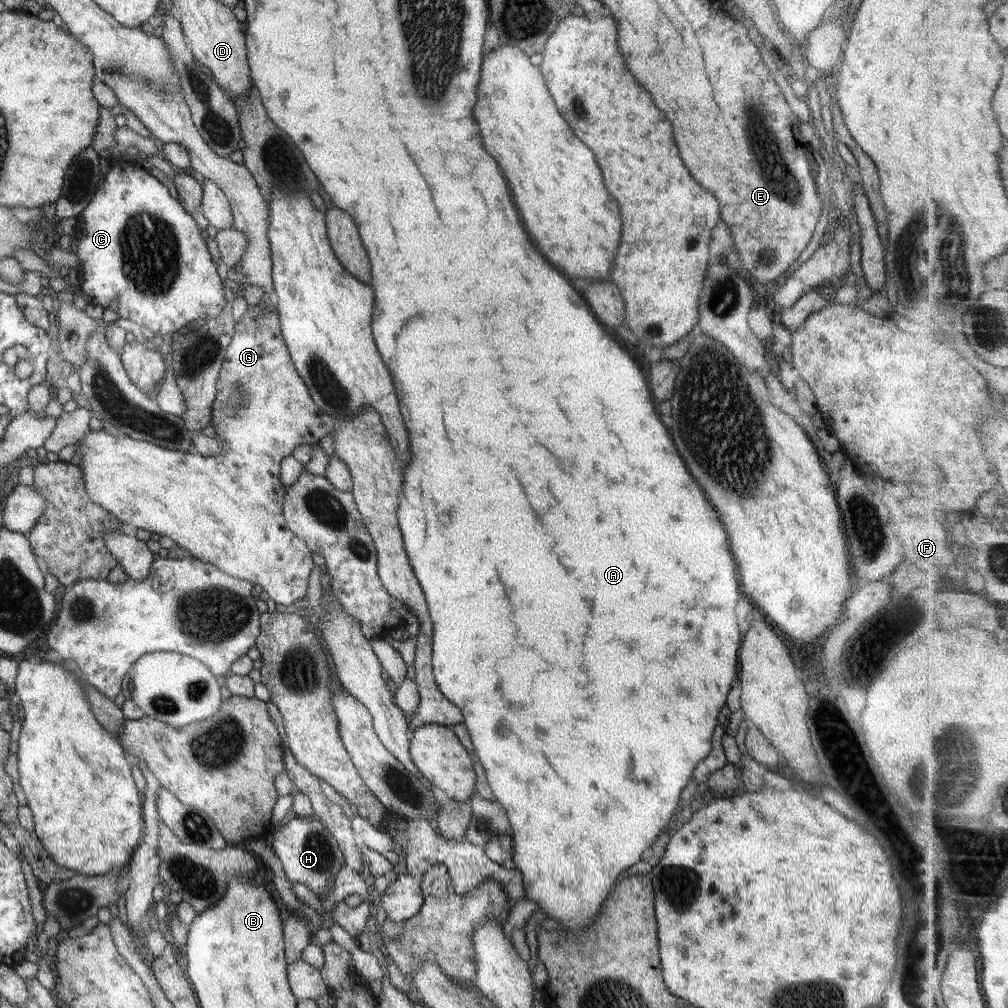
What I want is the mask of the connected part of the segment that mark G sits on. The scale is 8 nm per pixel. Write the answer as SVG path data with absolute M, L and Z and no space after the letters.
M248 305L244 314L234 322L234 331L225 349L215 388L215 400L212 402L209 425L224 437L222 453L219 456L201 457L185 455L167 448L159 448L159 446L155 446L150 442L133 440L127 435L116 431L109 432L105 431L105 429L98 431L88 430L88 433L78 440L78 444L81 444L79 444L72 457L72 460L81 469L85 494L87 494L91 502L107 510L107 513L117 518L119 522L131 524L136 529L159 536L167 536L167 538L171 538L174 545L187 551L194 559L216 566L219 570L223 570L227 576L241 578L241 580L247 581L252 585L259 584L269 600L273 600L280 609L289 606L289 604L298 605L304 602L305 592L307 592L307 578L309 578L309 572L313 568L313 561L311 561L311 552L307 549L307 546L285 525L281 508L286 492L282 490L282 484L280 483L280 462L282 458L291 454L295 447L317 443L322 436L334 430L336 423L330 416L321 412L319 407L315 406L315 403L311 400L307 387L291 362L288 350L282 339L278 314L275 311L264 313L259 305Z

